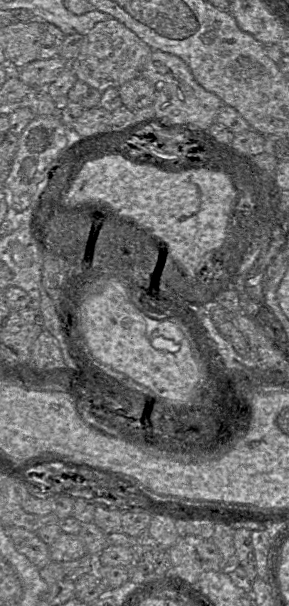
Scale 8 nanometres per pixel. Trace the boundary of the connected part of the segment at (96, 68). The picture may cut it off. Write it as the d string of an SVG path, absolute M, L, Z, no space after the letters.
M111 19L97 23L84 36L78 56L69 68L79 81L90 88L104 92L108 88L120 88L126 82L141 75L152 49L121 22Z

